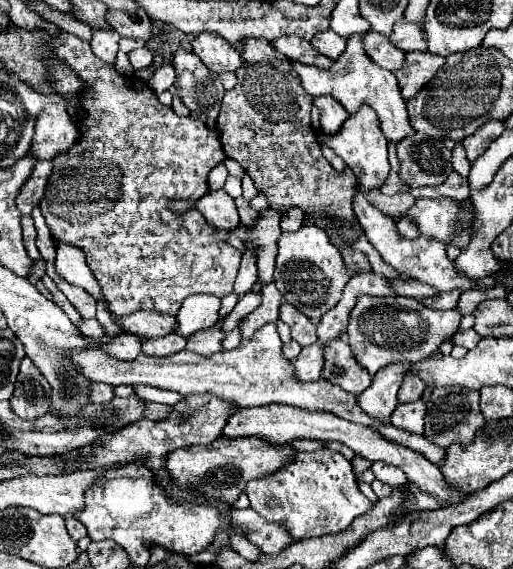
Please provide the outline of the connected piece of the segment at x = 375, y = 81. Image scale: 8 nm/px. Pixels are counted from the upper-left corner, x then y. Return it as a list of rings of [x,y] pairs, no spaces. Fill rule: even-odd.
[[[353,34],[347,38],[347,46],[343,54],[339,56],[339,60],[335,62],[333,68],[329,70],[321,70],[321,68],[313,68],[313,66],[305,66],[301,62],[291,60],[291,68],[299,74],[301,84],[305,88],[307,94],[311,96],[321,96],[321,94],[331,94],[335,100],[339,100],[347,112],[355,112],[363,102],[367,102],[369,106],[373,106],[373,110],[379,116],[381,122],[381,130],[385,132],[387,140],[391,142],[399,142],[401,138],[413,134],[415,130],[409,124],[407,118],[407,110],[405,110],[405,100],[401,98],[399,90],[397,90],[397,78],[393,72],[377,66],[363,48],[363,38],[365,34]]]

